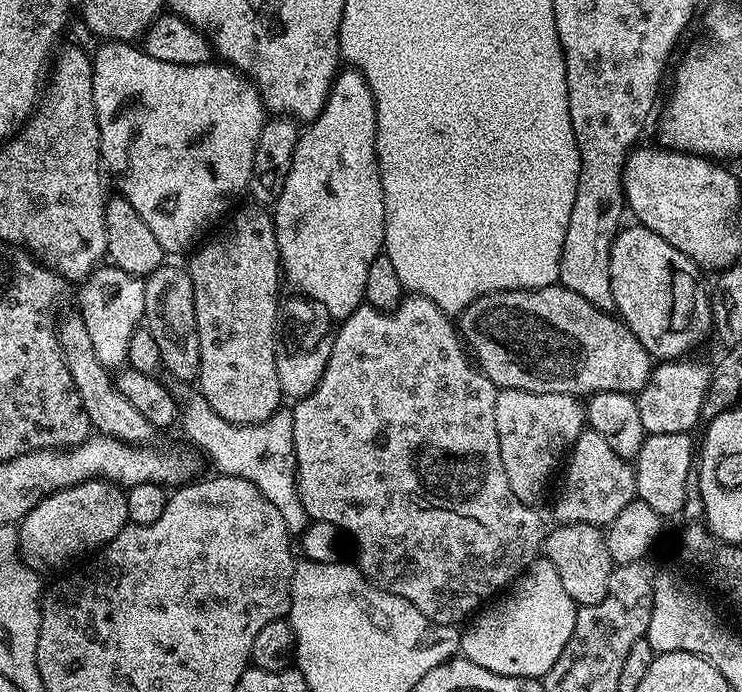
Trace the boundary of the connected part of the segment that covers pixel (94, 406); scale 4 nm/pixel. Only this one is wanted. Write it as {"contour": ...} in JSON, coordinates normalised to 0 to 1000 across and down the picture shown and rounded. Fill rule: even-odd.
{"contour":[[[97,454],[88,462],[85,458],[78,468],[78,484],[89,529],[94,535],[94,543],[100,546],[100,558],[111,575],[111,587],[125,620],[136,630],[152,630],[171,642],[201,640],[208,629],[205,613],[197,610],[197,598],[190,598],[177,581],[170,581],[170,572],[156,561],[152,539],[143,529],[137,529],[137,523],[132,523],[132,510],[127,507],[112,460],[106,454]]]}

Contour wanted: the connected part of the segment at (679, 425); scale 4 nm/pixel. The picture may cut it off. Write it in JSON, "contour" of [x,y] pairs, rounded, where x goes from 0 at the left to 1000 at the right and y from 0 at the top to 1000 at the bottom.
{"contour":[[[933,519],[898,520],[880,530],[871,558],[857,572],[860,600],[872,629],[931,626],[933,617],[945,611],[943,594],[954,568],[957,532],[946,522]]]}

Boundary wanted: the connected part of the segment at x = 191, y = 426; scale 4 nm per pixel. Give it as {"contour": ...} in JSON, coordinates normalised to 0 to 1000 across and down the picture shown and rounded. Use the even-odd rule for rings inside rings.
{"contour":[[[248,558],[241,562],[240,578],[245,590],[245,614],[257,643],[267,649],[287,671],[298,688],[325,688],[332,697],[342,697],[369,733],[380,743],[389,770],[403,772],[418,756],[404,724],[399,701],[399,658],[396,656],[396,621],[394,597],[388,592],[371,595],[352,613],[317,613],[305,610],[278,581],[268,559]],[[253,584],[253,585],[252,585]],[[280,658],[280,659],[279,659]]]}

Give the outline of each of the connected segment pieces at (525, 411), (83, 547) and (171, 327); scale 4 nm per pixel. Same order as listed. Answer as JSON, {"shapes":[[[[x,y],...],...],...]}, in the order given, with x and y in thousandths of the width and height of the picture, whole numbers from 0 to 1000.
{"shapes":[[[[679,561],[668,568],[666,610],[673,627],[673,650],[687,708],[705,728],[720,731],[735,714],[765,649],[770,649],[788,623],[791,591],[788,582],[776,572]]],[[[117,694],[70,711],[26,753],[27,805],[55,832],[84,824],[119,798],[139,793],[173,756],[168,710],[151,695]]],[[[217,383],[194,405],[193,467],[213,499],[217,530],[243,549],[260,553],[270,542],[271,496],[267,491],[265,455],[261,452],[260,408],[249,386]]]]}

